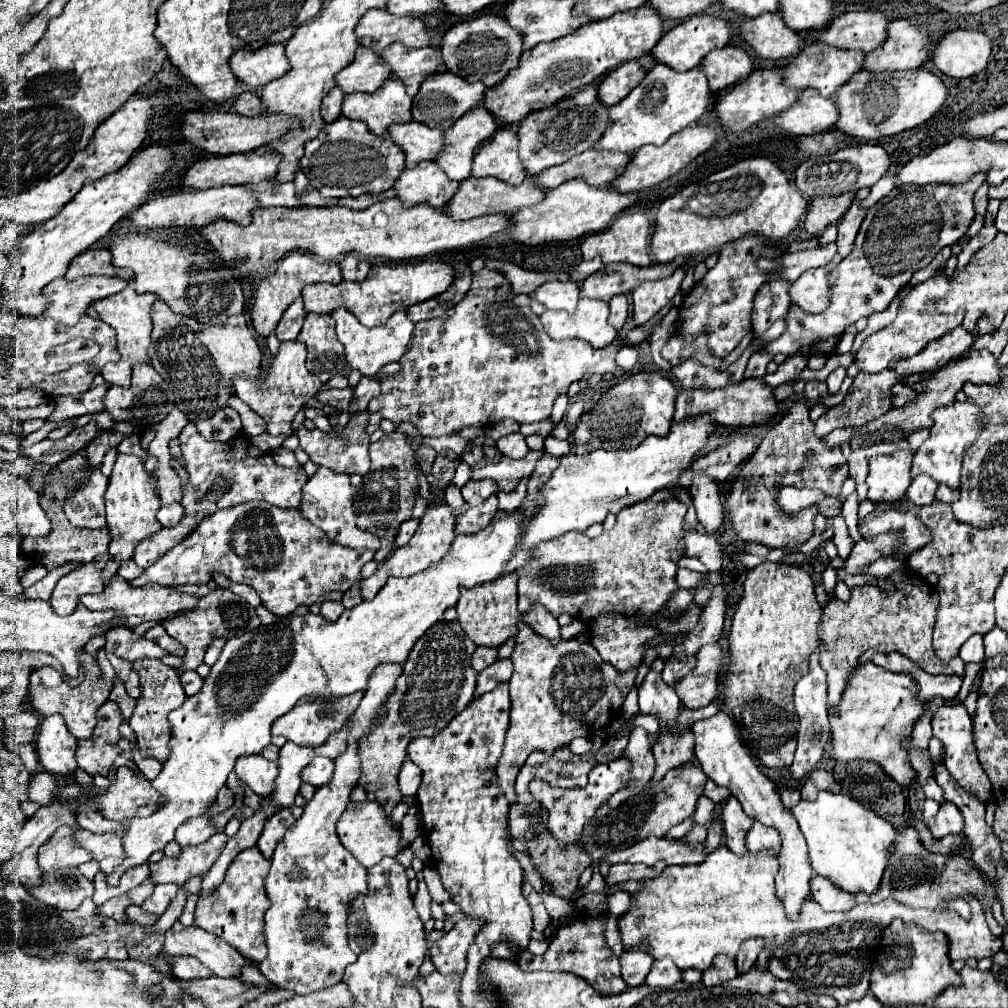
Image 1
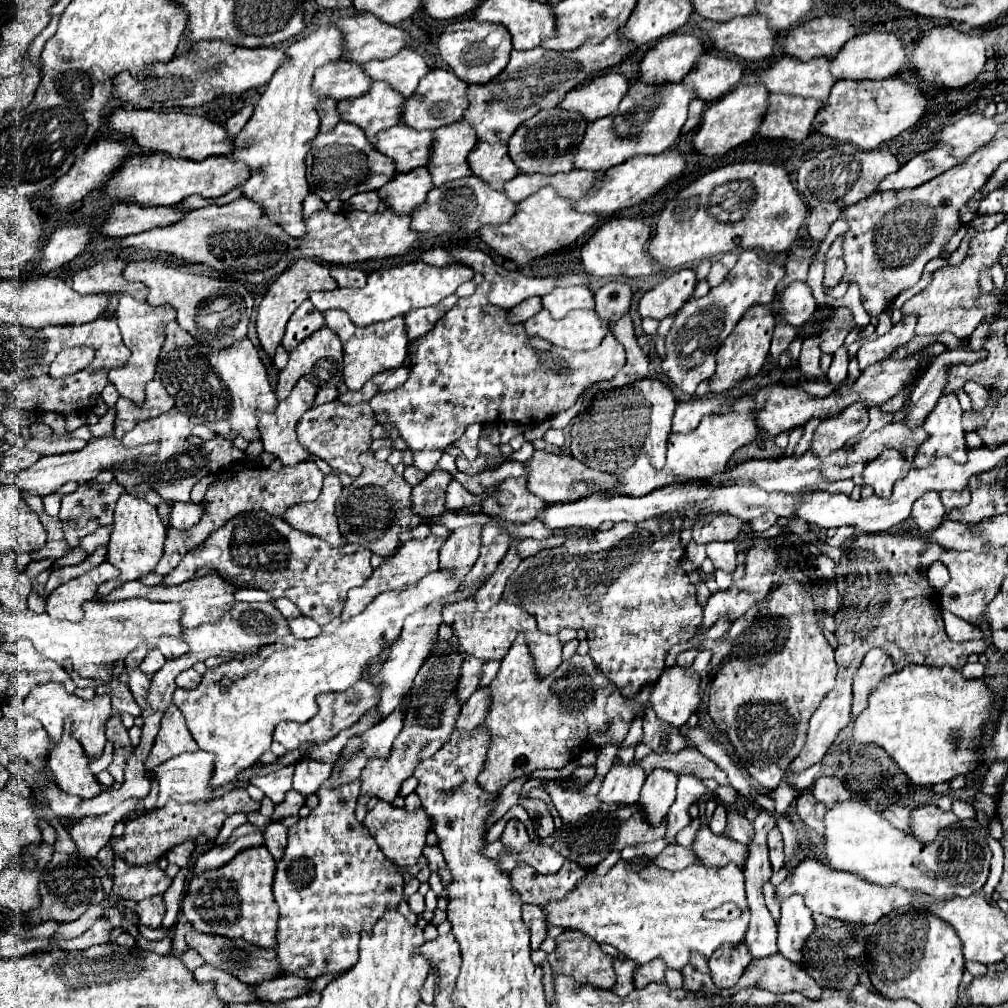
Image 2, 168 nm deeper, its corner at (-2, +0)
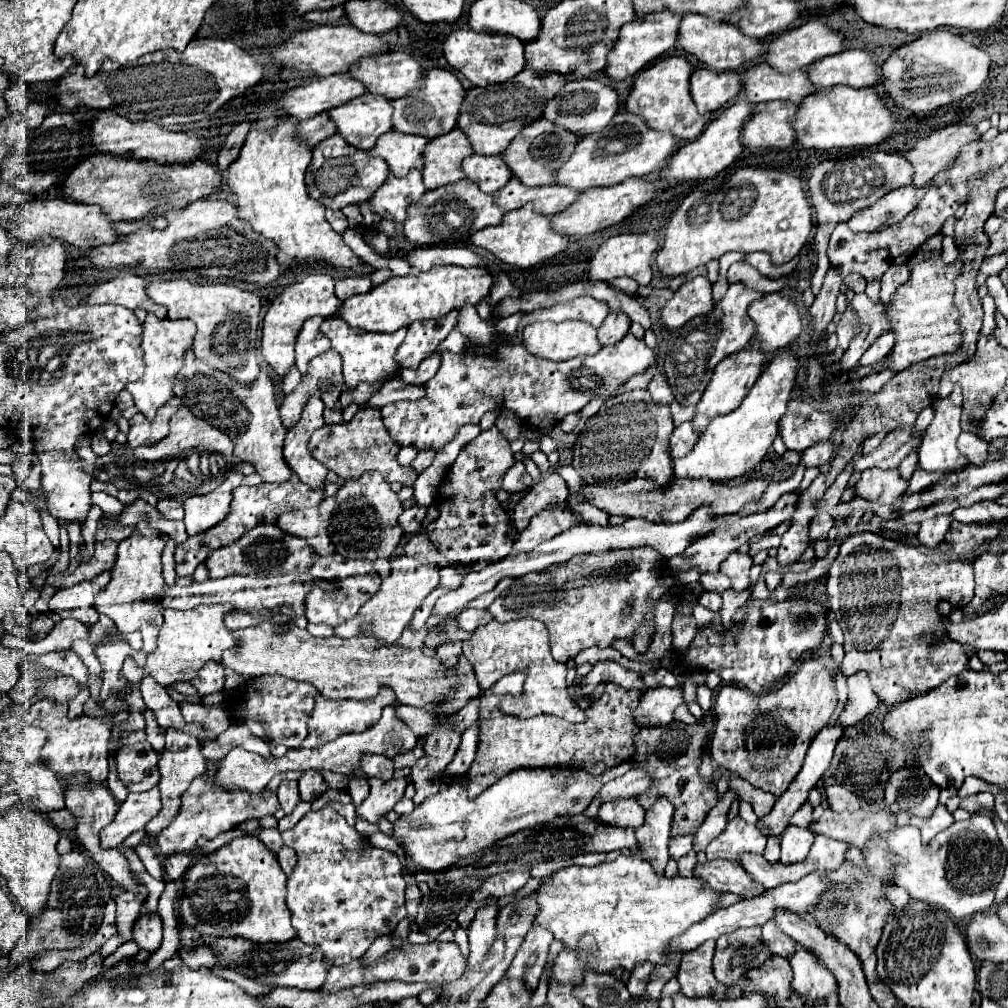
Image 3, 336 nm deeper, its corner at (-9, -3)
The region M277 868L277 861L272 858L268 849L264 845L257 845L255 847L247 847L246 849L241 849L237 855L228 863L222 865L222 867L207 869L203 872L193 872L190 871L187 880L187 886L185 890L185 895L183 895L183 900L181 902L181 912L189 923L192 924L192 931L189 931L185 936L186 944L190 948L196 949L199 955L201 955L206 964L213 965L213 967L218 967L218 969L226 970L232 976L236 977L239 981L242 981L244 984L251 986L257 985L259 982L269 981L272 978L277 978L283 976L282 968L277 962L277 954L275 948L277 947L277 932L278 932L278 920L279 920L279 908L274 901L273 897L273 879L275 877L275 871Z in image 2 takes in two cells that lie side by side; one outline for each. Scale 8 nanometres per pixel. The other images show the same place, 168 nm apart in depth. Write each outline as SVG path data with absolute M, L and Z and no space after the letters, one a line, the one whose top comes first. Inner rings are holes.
M264 845L241 849L237 855L222 867L207 869L203 872L190 871L185 895L181 902L181 912L192 928L200 933L216 934L232 939L243 938L263 949L277 947L277 932L279 908L273 897L273 879L277 868L277 861L272 858Z
M196 929L189 931L185 937L186 944L190 948L196 949L199 955L204 958L206 964L226 970L244 984L255 987L259 982L269 981L272 978L284 975L277 962L275 949L263 949L252 944L252 942L245 941L243 938L232 939L216 934L200 933Z

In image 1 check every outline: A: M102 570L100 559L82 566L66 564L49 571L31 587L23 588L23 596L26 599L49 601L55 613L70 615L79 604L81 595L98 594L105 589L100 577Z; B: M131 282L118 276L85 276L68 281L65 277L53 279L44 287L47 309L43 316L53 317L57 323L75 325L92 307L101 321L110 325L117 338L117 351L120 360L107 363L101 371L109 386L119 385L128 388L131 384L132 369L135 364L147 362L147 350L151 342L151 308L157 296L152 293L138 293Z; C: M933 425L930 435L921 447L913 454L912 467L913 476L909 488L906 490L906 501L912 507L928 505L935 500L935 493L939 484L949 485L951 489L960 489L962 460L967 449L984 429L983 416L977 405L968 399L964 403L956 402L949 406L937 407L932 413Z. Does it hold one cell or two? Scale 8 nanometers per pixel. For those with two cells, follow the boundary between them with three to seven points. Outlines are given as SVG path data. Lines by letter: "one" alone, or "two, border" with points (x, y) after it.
A: two, border (76, 566), (55, 584), (49, 600)
B: two, border (129, 285), (109, 296), (94, 300), (89, 306)
C: two, border (913, 476), (925, 472), (938, 484)

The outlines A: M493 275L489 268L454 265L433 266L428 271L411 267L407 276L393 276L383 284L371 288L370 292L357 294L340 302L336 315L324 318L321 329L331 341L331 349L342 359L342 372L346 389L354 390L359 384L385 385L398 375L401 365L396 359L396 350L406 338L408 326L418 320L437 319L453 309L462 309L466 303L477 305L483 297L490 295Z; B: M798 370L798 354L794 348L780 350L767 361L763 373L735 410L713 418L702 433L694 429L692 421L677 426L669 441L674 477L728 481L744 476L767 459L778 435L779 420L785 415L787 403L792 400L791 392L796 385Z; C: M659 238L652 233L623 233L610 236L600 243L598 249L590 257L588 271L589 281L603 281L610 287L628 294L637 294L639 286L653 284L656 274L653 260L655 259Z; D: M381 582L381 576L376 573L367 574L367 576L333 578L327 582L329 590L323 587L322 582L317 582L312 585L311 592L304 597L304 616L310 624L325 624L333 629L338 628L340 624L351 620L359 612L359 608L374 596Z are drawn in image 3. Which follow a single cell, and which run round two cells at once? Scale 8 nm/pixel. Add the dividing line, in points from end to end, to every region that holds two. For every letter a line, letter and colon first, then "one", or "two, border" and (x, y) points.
A: two, border (336, 315), (352, 327), (366, 331), (394, 331), (402, 326), (407, 327)
B: two, border (700, 433), (692, 447), (684, 455), (672, 459)
C: two, border (607, 283), (620, 275), (626, 275), (633, 278), (639, 285)
D: one

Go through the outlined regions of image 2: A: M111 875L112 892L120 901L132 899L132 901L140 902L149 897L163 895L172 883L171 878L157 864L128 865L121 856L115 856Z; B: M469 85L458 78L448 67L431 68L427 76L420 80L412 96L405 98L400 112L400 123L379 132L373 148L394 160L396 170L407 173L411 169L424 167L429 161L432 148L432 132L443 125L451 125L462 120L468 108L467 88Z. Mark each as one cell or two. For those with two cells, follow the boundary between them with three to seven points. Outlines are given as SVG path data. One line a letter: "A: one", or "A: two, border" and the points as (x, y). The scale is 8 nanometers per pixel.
A: one
B: two, border (400, 122), (412, 128), (432, 131)

